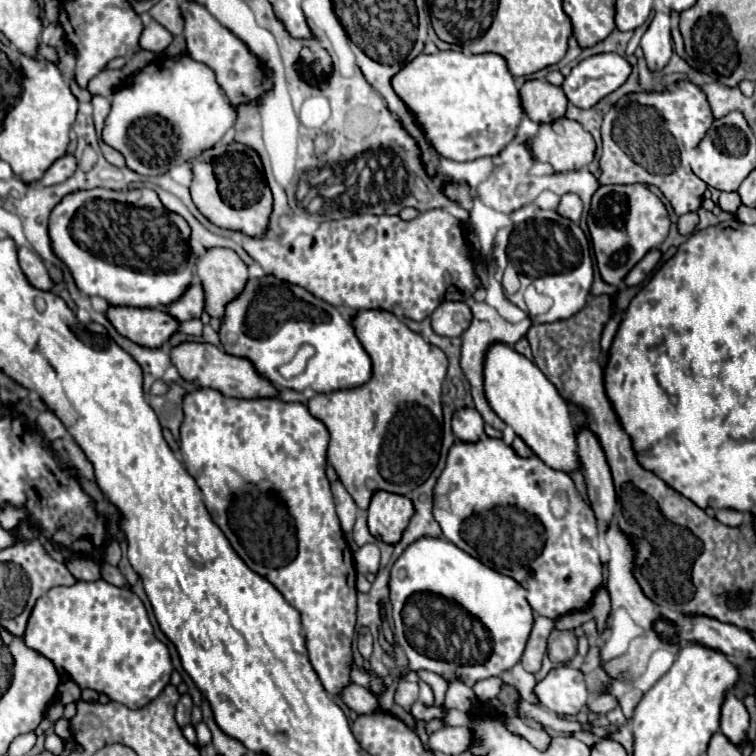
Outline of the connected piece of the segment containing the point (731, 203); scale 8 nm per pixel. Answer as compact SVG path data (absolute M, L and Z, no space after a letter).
M720 193L720 201L718 201L720 209L730 213L730 215L736 215L738 207L740 207L740 197L738 193Z

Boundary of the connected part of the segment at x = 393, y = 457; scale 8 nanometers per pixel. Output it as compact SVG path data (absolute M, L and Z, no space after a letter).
M382 309L356 311L352 325L358 341L372 359L372 377L364 385L318 393L308 401L310 413L320 419L328 433L328 463L334 467L338 479L352 495L358 507L366 509L374 491L390 491L406 495L424 483L440 457L442 445L442 405L440 405L440 387L446 377L448 359L442 349L426 343L418 333L410 331L394 313Z

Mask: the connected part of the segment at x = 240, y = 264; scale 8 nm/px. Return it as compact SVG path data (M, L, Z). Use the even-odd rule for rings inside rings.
M212 247L200 255L196 275L202 279L204 311L210 317L222 317L224 305L244 289L248 271L244 261L226 247Z

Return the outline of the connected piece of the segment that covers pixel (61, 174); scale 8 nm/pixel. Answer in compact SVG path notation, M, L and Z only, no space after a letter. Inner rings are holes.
M64 155L64 157L60 157L58 161L54 161L50 165L50 169L44 173L40 183L46 185L46 187L58 185L58 183L66 181L74 171L76 171L76 159L72 155Z

